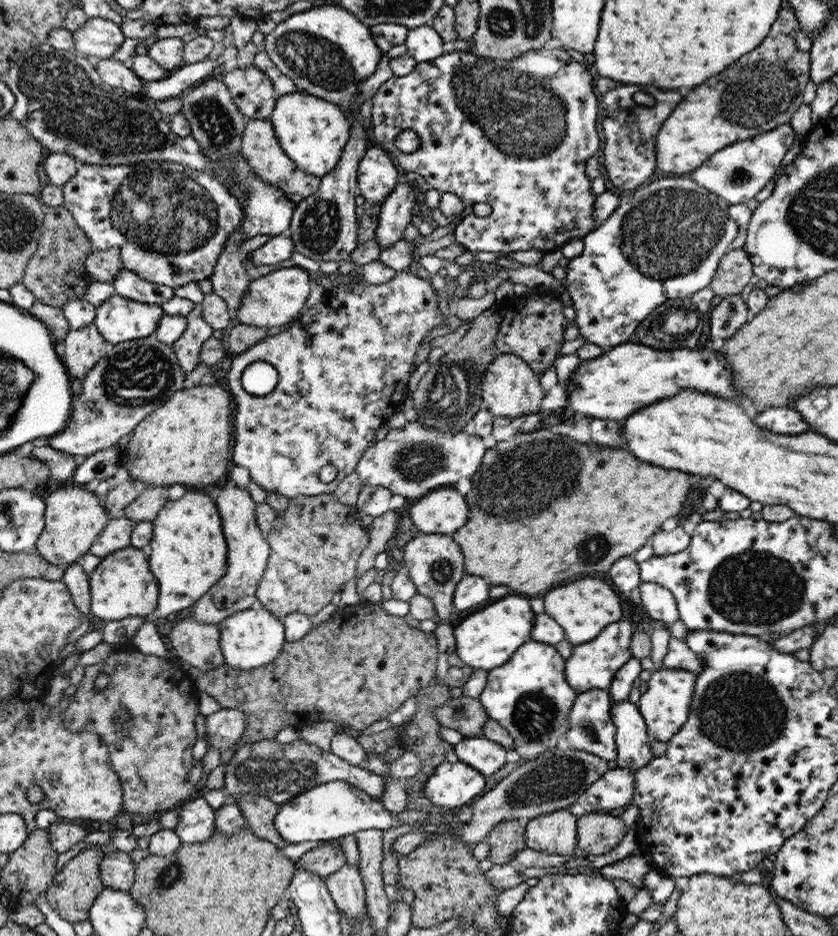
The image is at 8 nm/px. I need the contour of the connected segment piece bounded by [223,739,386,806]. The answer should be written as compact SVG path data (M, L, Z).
M273 739L246 744L237 750L225 765L223 794L254 794L273 800L280 806L299 794L332 780L342 780L354 785L369 793L376 801L382 801L386 790L384 777L372 774L368 768L352 765L303 739L286 745Z

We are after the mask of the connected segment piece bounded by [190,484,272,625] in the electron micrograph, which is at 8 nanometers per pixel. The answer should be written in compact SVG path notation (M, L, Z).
M227 484L220 490L216 500L218 508L222 508L222 524L226 524L224 530L226 542L230 546L230 564L224 578L218 580L208 594L198 599L190 608L190 618L200 621L201 624L212 625L220 625L230 616L251 608L257 599L257 588L261 579L268 570L269 555L272 554L268 538L257 524L257 502L253 500L248 489Z

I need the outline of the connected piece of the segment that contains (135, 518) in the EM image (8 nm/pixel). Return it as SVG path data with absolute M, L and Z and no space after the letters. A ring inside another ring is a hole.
M146 486L144 492L138 495L125 509L125 516L135 524L142 521L154 521L168 500L168 492L159 486Z

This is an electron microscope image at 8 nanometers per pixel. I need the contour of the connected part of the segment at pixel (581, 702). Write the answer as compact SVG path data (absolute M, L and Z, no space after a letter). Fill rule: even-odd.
M591 689L577 694L576 700L568 713L568 734L571 749L580 750L606 761L617 760L617 747L615 744L615 726L612 722L610 709L612 697L604 689Z

